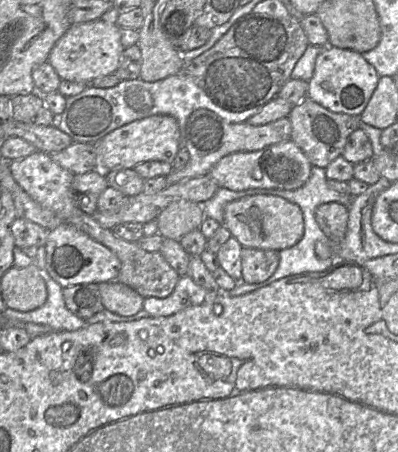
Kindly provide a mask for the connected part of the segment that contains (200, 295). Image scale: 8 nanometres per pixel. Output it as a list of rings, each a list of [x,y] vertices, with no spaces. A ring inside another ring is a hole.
[[[189,275],[180,276],[173,292],[165,298],[144,298],[143,309],[152,317],[173,315],[185,308],[202,304],[211,293],[197,285]]]

